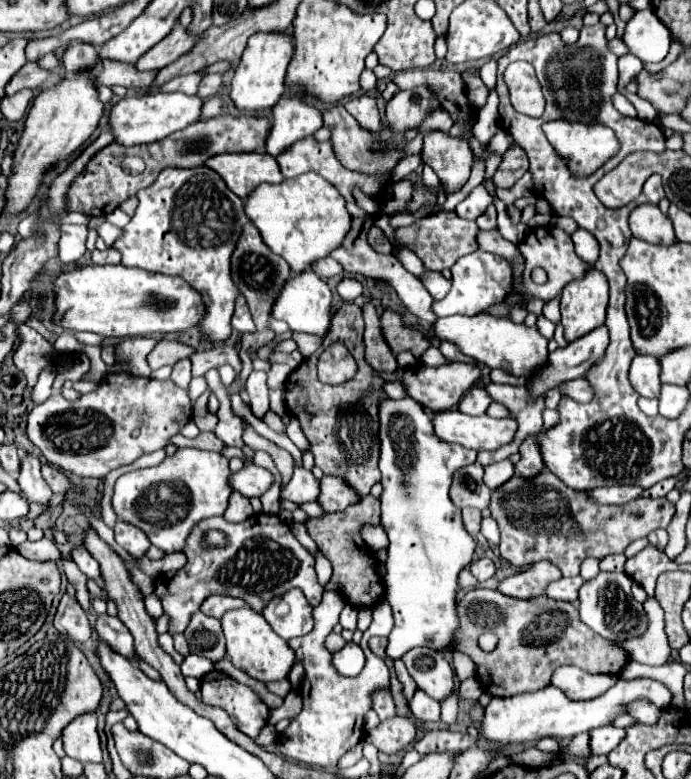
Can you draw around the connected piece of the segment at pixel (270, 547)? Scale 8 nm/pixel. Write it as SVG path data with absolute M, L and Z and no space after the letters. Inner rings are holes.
M258 513L240 523L230 523L224 517L212 517L198 523L184 547L188 565L176 573L164 573L156 577L156 595L164 605L164 613L170 615L168 633L176 635L188 627L192 613L196 613L202 601L210 595L232 595L244 599L254 611L262 611L272 597L298 587L308 603L316 607L322 601L324 589L318 585L314 571L314 557L292 535L290 527L278 519L278 515ZM208 529L220 529L226 533L226 547L206 547L202 537Z

